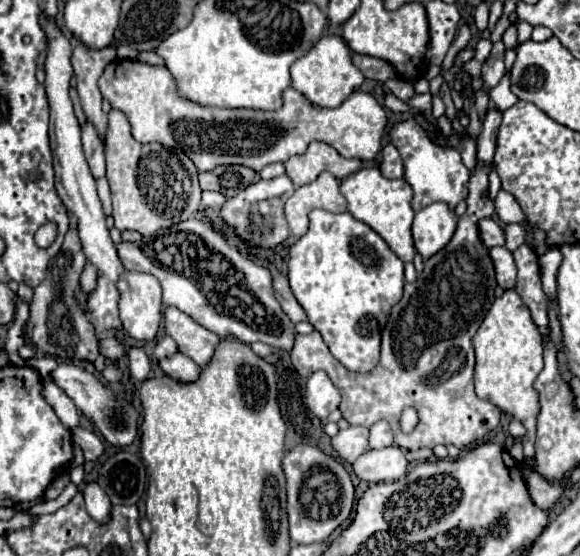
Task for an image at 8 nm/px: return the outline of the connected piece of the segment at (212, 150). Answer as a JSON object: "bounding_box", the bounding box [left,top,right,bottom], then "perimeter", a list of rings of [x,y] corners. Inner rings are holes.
{"bounding_box":[98,59,386,171],"perimeter":[[[136,59],[108,63],[98,79],[98,87],[102,97],[128,117],[136,141],[156,141],[166,147],[178,147],[194,161],[198,171],[210,171],[216,165],[246,165],[260,171],[268,163],[286,163],[290,157],[306,153],[312,141],[332,145],[342,157],[372,161],[382,149],[382,135],[386,129],[385,109],[370,93],[359,90],[334,109],[312,105],[292,87],[282,93],[284,105],[280,111],[210,109],[178,97],[166,67],[148,65]]]}

